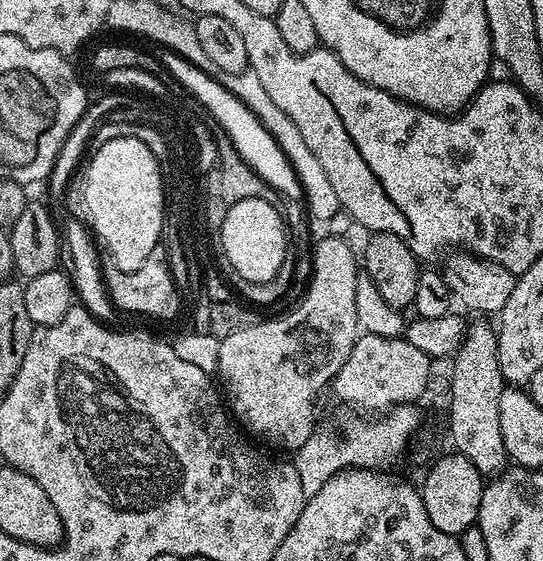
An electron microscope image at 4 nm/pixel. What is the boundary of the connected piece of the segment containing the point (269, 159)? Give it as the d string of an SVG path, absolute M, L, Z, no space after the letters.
M177 55L170 59L172 60L169 63L165 63L165 71L167 72L168 70L169 74L188 91L188 94L193 99L199 101L212 114L214 121L228 134L228 137L234 144L234 148L241 158L246 160L249 168L262 181L272 185L285 199L299 199L302 191L294 168L288 163L287 156L285 156L282 148L272 138L270 132L254 116L251 108L240 102L219 80L214 80L213 75L198 69L198 67L191 64L183 56Z

